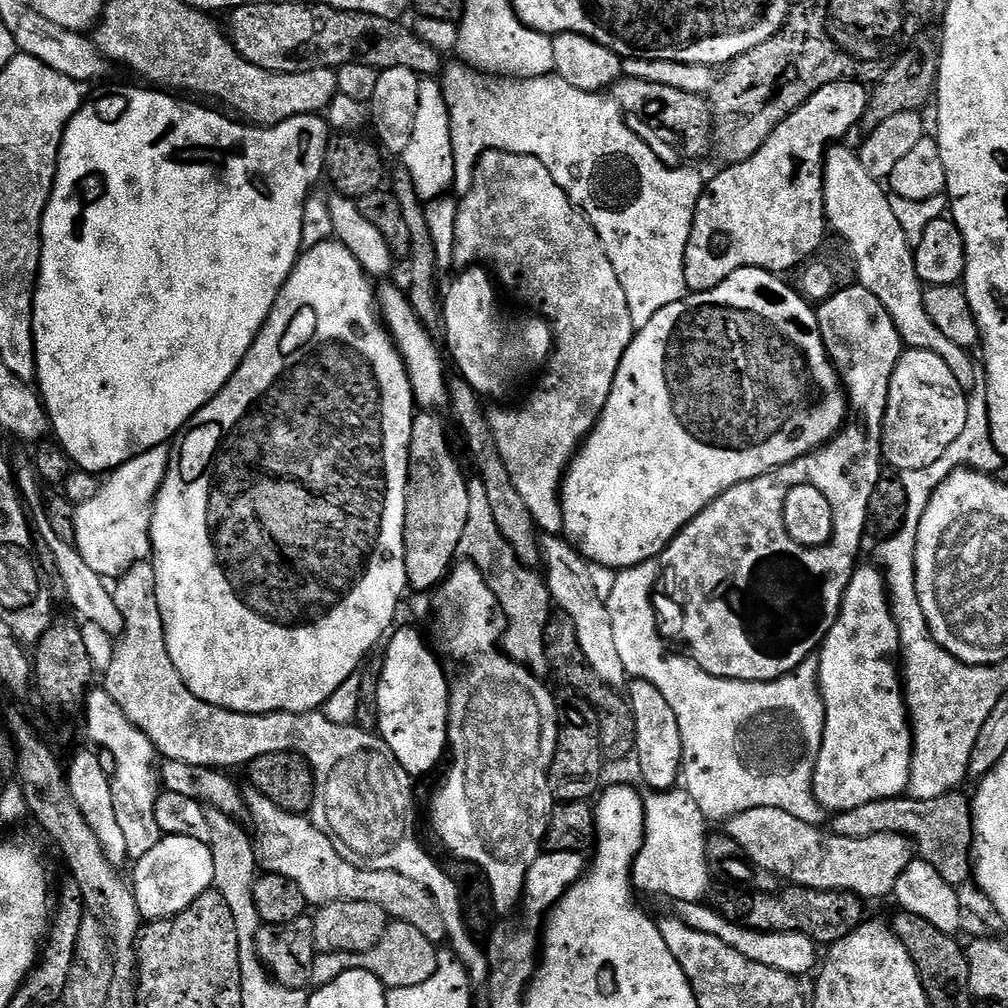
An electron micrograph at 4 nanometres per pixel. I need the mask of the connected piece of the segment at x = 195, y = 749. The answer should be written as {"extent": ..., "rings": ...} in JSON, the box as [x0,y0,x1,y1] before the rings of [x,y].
{"extent":[102,562,488,985],"rings":[[[150,562],[135,564],[129,572],[125,572],[115,581],[112,597],[122,614],[124,630],[115,641],[112,661],[108,671],[102,676],[102,688],[110,694],[110,698],[114,698],[114,702],[118,702],[118,706],[122,706],[130,722],[134,722],[134,726],[138,726],[138,730],[142,730],[142,734],[150,738],[157,753],[164,760],[190,762],[190,766],[221,770],[233,770],[232,768],[239,764],[251,765],[252,760],[262,754],[290,752],[300,756],[312,767],[312,776],[316,780],[316,794],[312,798],[310,812],[312,825],[322,830],[326,838],[330,838],[334,850],[338,850],[338,854],[342,854],[346,862],[375,872],[402,874],[410,878],[410,882],[425,888],[442,914],[451,951],[455,952],[456,957],[464,964],[473,985],[487,985],[488,957],[485,949],[476,945],[477,937],[468,931],[461,889],[456,889],[455,882],[436,865],[435,858],[426,849],[420,848],[420,840],[416,837],[416,812],[412,809],[413,777],[397,762],[379,735],[375,731],[367,732],[366,729],[356,728],[357,726],[352,724],[330,722],[330,718],[326,718],[320,710],[302,714],[271,712],[265,716],[255,716],[222,710],[218,706],[202,702],[202,698],[190,694],[186,682],[182,682],[182,674],[178,674],[174,662],[170,662],[162,614],[158,610],[154,566]]]}

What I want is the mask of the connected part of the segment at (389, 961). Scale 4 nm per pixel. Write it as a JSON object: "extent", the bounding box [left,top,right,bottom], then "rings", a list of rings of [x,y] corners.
{"extent":[311,920,440,989],"rings":[[[392,920],[386,934],[378,946],[365,952],[322,952],[317,955],[312,967],[311,983],[316,988],[334,982],[342,974],[350,970],[366,970],[374,974],[384,983],[385,989],[405,988],[406,986],[422,986],[426,978],[434,978],[434,970],[438,970],[440,952],[418,926],[408,924],[404,920]]]}

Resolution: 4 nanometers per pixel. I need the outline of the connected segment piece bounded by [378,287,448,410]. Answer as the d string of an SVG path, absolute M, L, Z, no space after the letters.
M403 287L379 289L378 311L385 328L388 329L388 335L396 343L396 349L399 350L400 357L404 360L415 403L424 410L440 410L440 407L445 407L448 404L448 380L446 375L444 376L445 357L442 355L442 352L442 357L440 357L440 352L436 349L435 342L432 341L435 340L433 333L429 332L424 327L424 323L416 317L416 312L412 309L412 303L408 300L405 289Z

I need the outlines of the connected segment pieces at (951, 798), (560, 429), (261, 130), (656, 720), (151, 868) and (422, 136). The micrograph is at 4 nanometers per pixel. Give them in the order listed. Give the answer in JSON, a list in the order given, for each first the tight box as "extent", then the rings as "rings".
[{"extent":[830,790,972,886],"rings":[[[960,790],[948,792],[945,796],[937,800],[914,800],[905,798],[904,796],[896,796],[892,800],[866,802],[866,806],[854,806],[854,810],[850,810],[849,812],[835,813],[835,815],[831,817],[832,824],[830,824],[830,830],[835,836],[841,836],[842,838],[870,838],[874,834],[898,834],[899,836],[907,836],[918,849],[919,859],[925,860],[930,866],[934,866],[934,870],[938,870],[938,874],[942,874],[942,878],[946,878],[946,882],[950,882],[957,886],[963,886],[967,880],[969,883],[970,877],[972,876],[972,802],[967,795],[964,797],[962,793],[963,791]]]},{"extent":[453,151,634,536],"rings":[[[510,151],[484,152],[475,164],[472,184],[459,201],[453,261],[460,266],[483,266],[490,270],[503,291],[505,288],[510,295],[529,304],[536,311],[533,313],[552,328],[554,351],[543,369],[540,385],[529,394],[528,401],[517,408],[489,407],[487,413],[490,430],[494,430],[494,439],[498,441],[498,454],[502,454],[506,471],[518,494],[522,494],[532,521],[541,533],[559,536],[564,530],[560,505],[564,473],[602,414],[618,366],[634,335],[622,282],[618,282],[618,274],[614,274],[614,266],[610,266],[610,258],[588,217],[554,182],[554,174],[538,158]]]},{"extent":[32,87,330,474],"rings":[[[143,87],[104,92],[97,100],[89,99],[78,114],[74,114],[60,143],[56,181],[40,231],[40,275],[32,303],[38,391],[44,407],[48,409],[55,439],[59,440],[79,471],[93,474],[111,473],[138,454],[160,444],[168,444],[198,410],[206,407],[227,386],[256,341],[260,327],[268,320],[282,286],[300,257],[305,243],[304,203],[312,187],[319,182],[320,176],[322,180],[326,172],[324,159],[330,125],[323,115],[295,116],[281,124],[253,126],[231,115],[211,112],[200,104],[175,100],[172,97],[175,95],[167,91]]]},{"extent":[626,679,684,792],"rings":[[[633,679],[627,685],[626,699],[634,714],[636,731],[634,761],[636,760],[637,766],[640,767],[640,776],[644,779],[645,789],[654,792],[675,789],[682,780],[684,747],[682,734],[678,730],[678,718],[674,718],[674,710],[670,710],[670,702],[666,702],[658,686],[650,686],[650,682],[638,679]]]},{"extent":[133,836,215,921],"rings":[[[164,836],[158,846],[134,864],[133,892],[139,912],[147,921],[177,916],[215,885],[214,858],[209,844],[194,838]]]},{"extent":[402,78,455,202],"rings":[[[432,78],[421,79],[418,88],[418,111],[414,120],[411,143],[402,154],[403,167],[407,168],[416,183],[421,201],[429,202],[443,197],[455,182],[455,160],[451,152],[449,110],[441,83]]]}]

